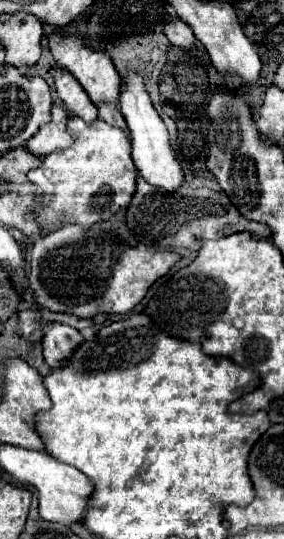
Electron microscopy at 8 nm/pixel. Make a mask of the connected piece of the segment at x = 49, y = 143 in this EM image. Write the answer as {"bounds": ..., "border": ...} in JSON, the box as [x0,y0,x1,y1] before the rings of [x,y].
{"bounds":[25,103,73,157],"border":[[[55,103],[51,121],[41,125],[39,131],[27,141],[25,147],[37,157],[39,155],[49,155],[53,151],[69,147],[73,137],[69,137],[69,133],[67,133],[67,119],[69,119],[69,115],[65,113],[65,107]]]}

